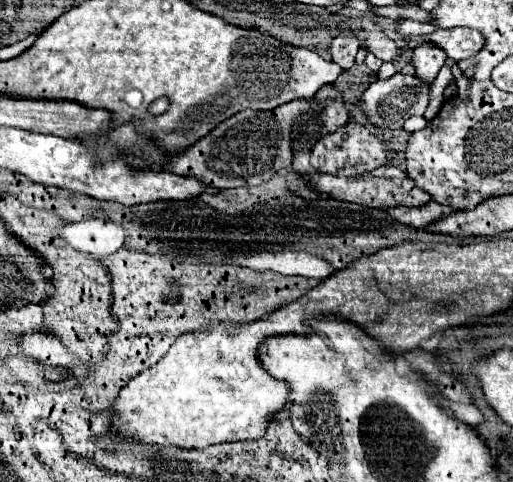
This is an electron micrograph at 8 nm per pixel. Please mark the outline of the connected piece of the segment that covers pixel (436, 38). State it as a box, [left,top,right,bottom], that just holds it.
[405,28,483,60]

